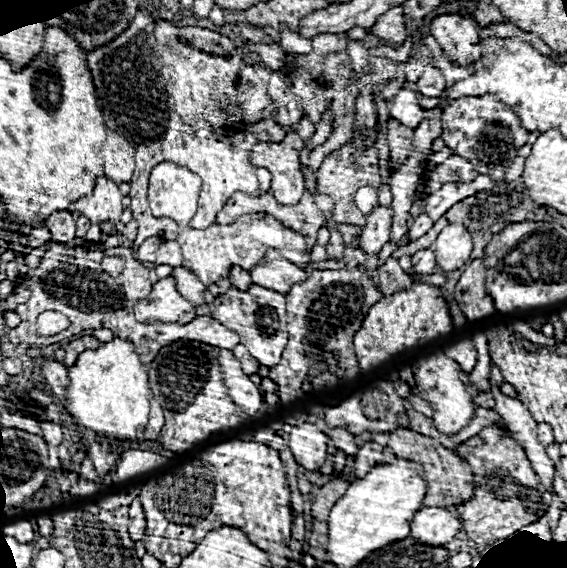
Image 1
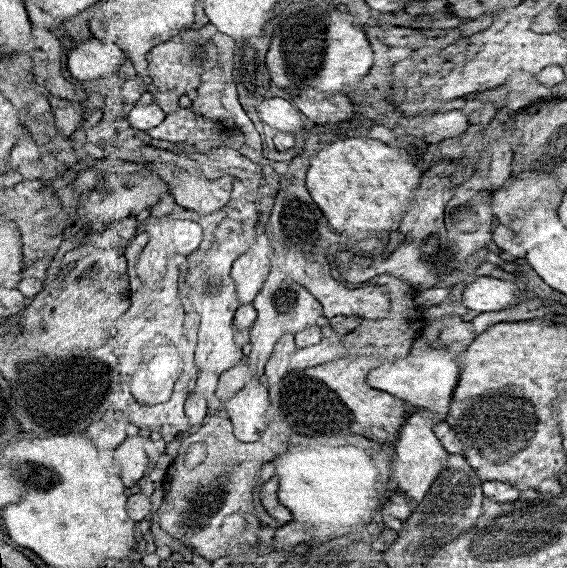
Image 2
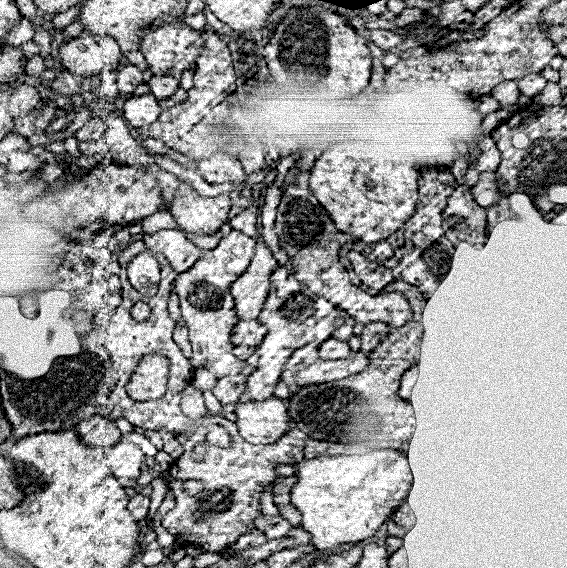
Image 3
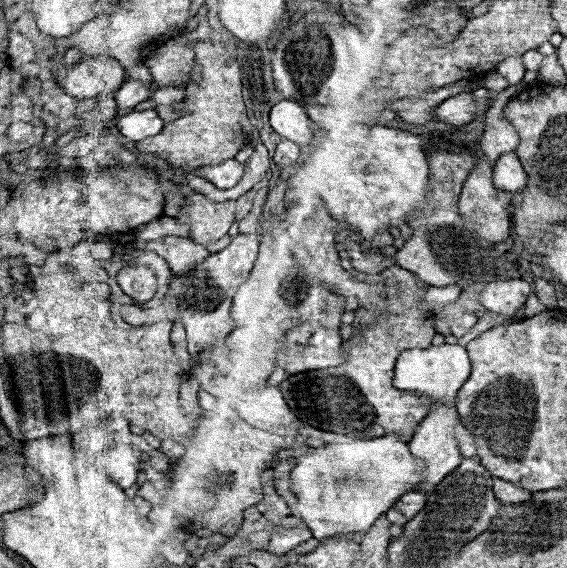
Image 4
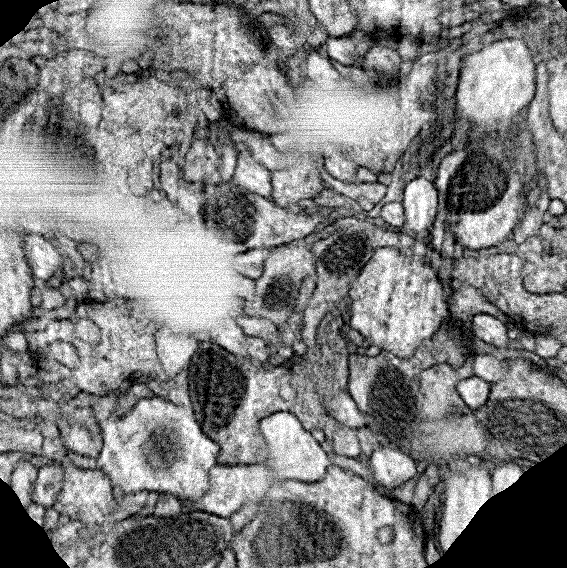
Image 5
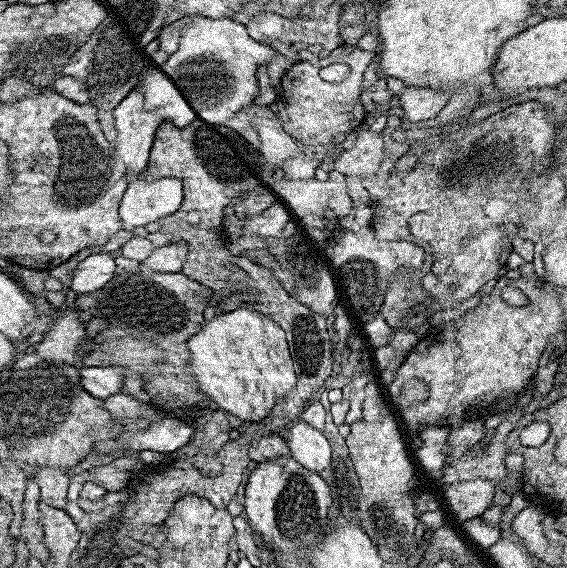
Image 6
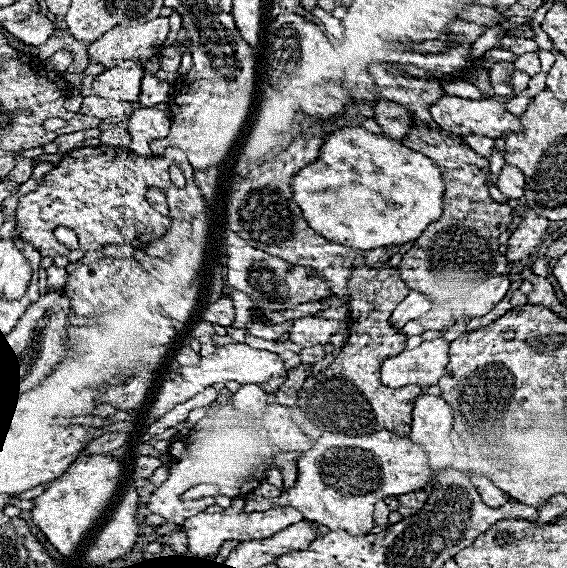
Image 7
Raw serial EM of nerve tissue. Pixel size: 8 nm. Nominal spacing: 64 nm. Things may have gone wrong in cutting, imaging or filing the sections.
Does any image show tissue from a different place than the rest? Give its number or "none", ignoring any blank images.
none

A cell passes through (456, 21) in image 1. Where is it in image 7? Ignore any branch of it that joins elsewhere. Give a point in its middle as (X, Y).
(123, 82)

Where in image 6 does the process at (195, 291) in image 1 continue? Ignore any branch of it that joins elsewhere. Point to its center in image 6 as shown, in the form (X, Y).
(341, 205)

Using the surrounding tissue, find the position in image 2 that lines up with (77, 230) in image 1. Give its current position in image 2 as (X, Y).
(148, 490)

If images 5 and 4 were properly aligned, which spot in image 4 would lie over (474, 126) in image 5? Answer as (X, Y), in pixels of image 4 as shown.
(269, 41)

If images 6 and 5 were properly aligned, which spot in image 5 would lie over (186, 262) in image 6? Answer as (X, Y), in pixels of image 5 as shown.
(334, 386)

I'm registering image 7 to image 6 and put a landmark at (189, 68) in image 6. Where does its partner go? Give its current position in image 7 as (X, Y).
(364, 485)

